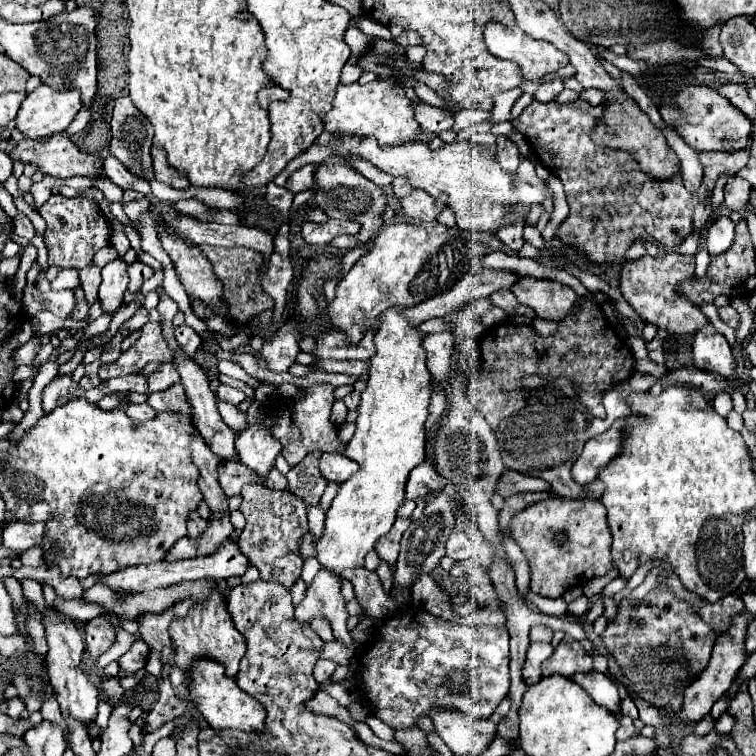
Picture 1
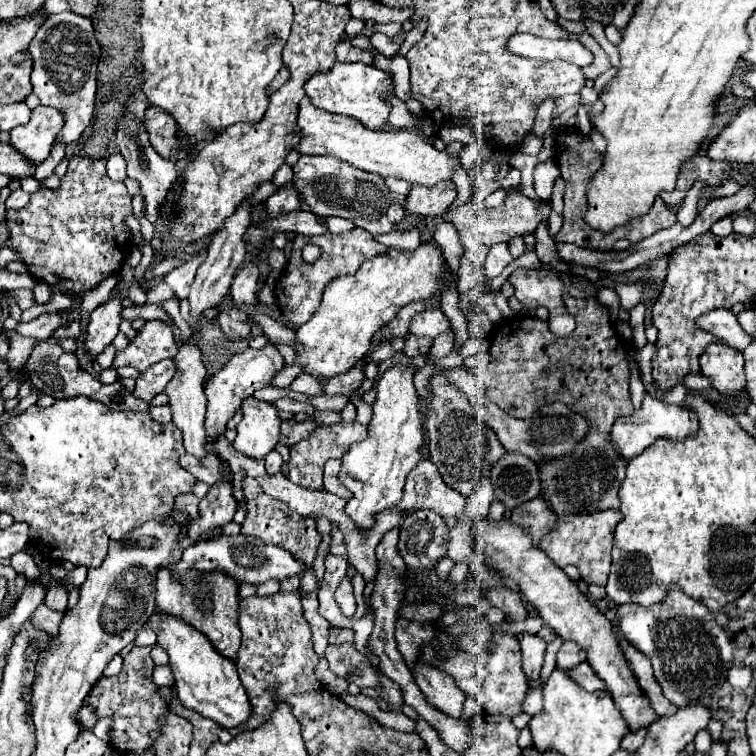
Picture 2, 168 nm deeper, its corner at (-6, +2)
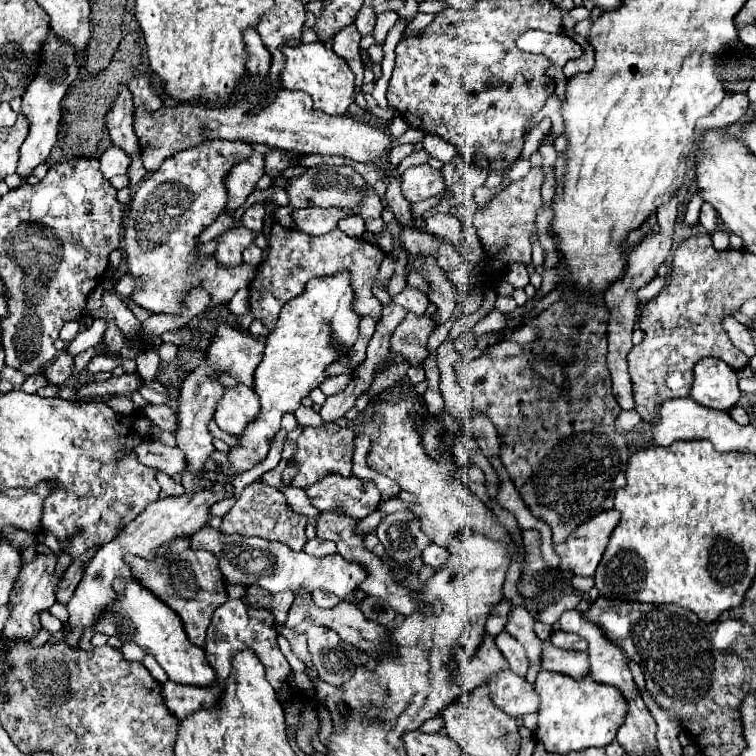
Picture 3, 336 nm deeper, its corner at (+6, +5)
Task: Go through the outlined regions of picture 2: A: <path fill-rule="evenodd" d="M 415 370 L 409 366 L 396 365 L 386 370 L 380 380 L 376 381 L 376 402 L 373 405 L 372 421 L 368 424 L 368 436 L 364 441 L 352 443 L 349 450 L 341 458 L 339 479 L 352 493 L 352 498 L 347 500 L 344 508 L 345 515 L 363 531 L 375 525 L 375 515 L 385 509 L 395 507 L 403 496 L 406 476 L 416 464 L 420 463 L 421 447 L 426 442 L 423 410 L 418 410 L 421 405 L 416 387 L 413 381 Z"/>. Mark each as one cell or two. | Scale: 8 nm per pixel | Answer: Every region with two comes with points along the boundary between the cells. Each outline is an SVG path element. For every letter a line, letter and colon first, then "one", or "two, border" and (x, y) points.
A: one

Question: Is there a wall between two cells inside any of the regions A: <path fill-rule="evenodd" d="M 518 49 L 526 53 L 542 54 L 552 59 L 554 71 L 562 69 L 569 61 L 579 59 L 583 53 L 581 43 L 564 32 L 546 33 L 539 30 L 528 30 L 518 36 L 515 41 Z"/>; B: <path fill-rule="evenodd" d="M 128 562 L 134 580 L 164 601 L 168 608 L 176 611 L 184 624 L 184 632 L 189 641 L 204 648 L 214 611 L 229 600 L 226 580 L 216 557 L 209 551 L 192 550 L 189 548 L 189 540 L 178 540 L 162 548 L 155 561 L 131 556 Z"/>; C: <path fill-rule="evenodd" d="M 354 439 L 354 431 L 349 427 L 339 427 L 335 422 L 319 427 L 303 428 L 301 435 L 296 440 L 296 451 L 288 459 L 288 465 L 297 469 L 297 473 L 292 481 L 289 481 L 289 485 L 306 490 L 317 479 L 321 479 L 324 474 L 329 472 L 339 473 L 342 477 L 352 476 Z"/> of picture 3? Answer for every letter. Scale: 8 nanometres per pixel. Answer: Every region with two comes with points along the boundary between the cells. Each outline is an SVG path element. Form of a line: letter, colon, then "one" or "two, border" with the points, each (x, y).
A: one
B: one
C: one

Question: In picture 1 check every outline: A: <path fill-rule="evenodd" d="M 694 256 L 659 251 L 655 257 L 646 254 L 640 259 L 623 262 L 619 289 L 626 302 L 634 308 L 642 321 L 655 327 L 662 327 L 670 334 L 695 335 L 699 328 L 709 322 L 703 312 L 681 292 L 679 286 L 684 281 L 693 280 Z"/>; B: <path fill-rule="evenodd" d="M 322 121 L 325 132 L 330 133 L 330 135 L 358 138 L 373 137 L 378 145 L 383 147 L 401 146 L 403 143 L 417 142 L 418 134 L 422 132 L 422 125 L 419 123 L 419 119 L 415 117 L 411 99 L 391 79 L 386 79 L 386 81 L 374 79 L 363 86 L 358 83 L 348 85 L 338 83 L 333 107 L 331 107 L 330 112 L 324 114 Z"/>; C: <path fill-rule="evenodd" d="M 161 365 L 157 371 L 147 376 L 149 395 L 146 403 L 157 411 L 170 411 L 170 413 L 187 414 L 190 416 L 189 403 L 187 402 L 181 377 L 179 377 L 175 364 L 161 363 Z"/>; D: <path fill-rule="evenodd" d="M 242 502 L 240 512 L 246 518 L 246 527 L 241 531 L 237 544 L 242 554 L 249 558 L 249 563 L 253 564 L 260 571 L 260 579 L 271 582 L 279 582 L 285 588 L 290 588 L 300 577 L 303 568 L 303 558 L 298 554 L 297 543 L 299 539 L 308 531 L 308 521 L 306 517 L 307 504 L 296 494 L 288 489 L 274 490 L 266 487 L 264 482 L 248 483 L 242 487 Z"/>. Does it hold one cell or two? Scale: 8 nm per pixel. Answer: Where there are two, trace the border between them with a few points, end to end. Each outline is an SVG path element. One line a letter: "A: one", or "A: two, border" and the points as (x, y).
A: one
B: one
C: two, border (180, 383), (178, 382), (163, 390), (148, 393)
D: one

